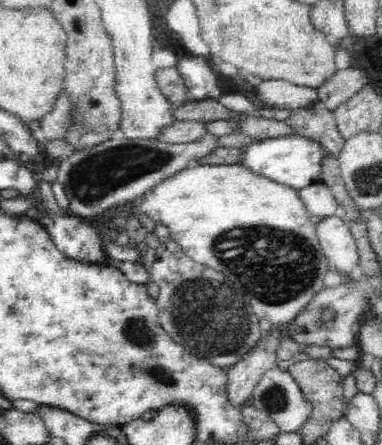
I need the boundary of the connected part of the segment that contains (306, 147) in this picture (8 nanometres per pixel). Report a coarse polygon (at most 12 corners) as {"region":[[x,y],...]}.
{"region":[[299,135],[241,147],[241,166],[301,190],[321,179],[321,143]]}

